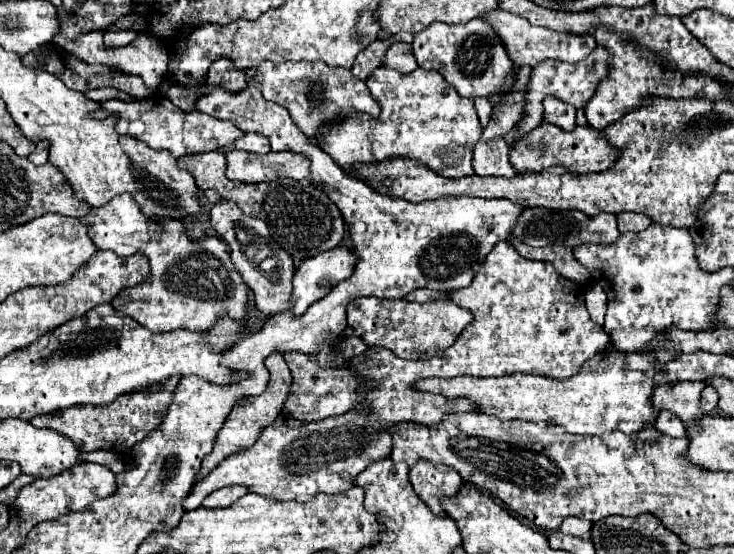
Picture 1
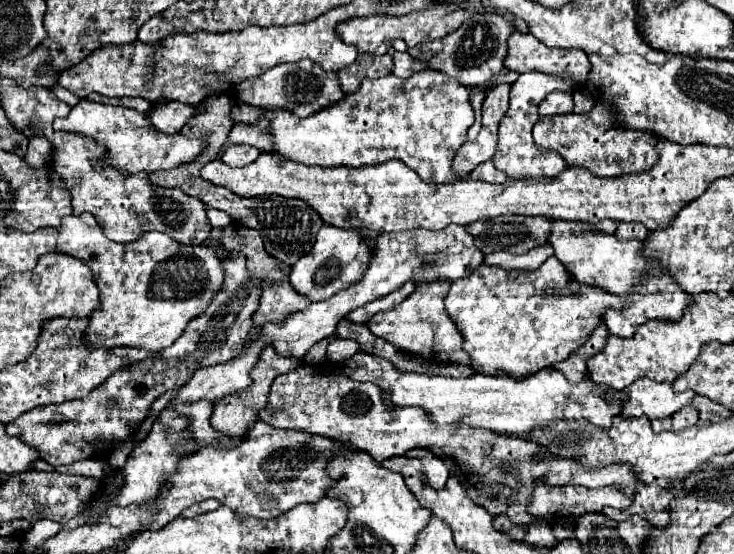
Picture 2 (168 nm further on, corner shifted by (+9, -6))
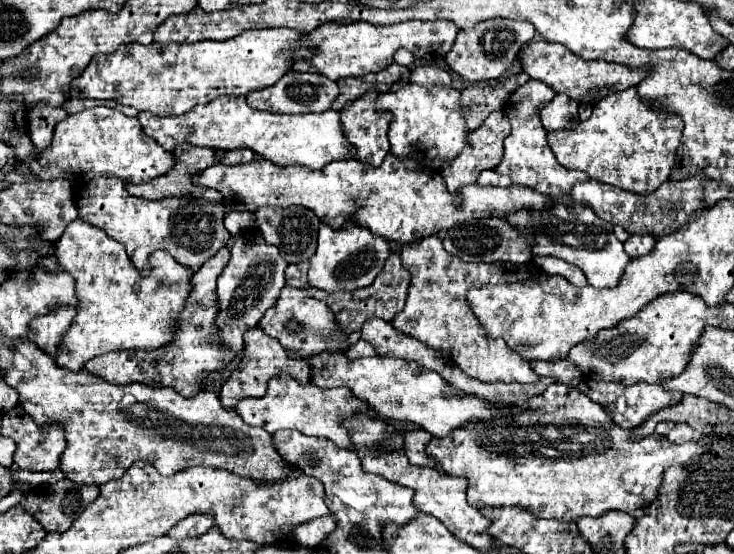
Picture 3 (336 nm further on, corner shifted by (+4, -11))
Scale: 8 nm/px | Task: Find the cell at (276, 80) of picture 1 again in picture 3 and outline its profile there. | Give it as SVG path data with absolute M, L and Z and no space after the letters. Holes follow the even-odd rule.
M287 71L275 85L251 91L247 95L247 101L255 109L265 109L273 113L323 113L331 107L331 103L337 99L339 89L337 83L327 79L321 73L299 73L299 71Z

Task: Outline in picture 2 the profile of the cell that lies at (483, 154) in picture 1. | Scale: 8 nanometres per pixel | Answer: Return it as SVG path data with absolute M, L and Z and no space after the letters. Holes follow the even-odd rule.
M492 160L488 162L482 162L480 166L476 166L472 172L470 172L470 178L472 180L482 180L482 182L490 182L490 184L502 184L506 180L506 174L496 170Z

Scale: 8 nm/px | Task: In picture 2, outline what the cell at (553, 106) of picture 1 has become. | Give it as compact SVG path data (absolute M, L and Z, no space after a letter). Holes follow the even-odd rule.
M552 92L548 94L540 106L540 116L554 116L554 114L570 114L572 112L572 94L570 92Z

